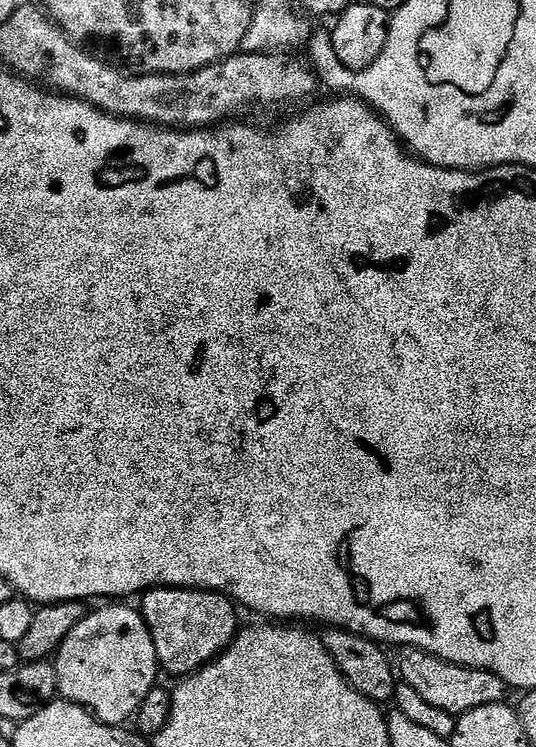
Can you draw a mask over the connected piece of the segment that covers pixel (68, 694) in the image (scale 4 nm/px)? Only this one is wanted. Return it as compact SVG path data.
M108 602L105 608L97 612L89 611L66 634L66 638L60 643L60 647L54 653L54 663L58 674L57 693L63 699L88 709L96 719L104 724L124 726L135 717L138 706L150 694L152 688L157 687L158 665L156 651L154 650L154 638L148 629L148 623L135 607L127 608L124 602Z

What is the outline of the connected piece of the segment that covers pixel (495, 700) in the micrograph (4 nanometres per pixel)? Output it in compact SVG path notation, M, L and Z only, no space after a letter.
M401 647L399 652L398 676L402 683L411 686L421 698L426 698L430 706L438 706L438 710L446 710L454 717L459 718L478 706L503 704L507 697L504 695L509 695L508 685L502 682L502 678L498 678L498 674L451 664L420 648Z

